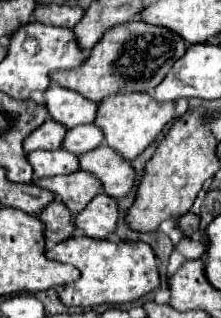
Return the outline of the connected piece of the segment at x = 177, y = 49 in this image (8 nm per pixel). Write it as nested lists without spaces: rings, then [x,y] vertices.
[[[130,20],[110,28],[104,38],[90,50],[88,60],[78,70],[52,72],[52,80],[64,88],[80,92],[92,102],[100,102],[112,94],[124,92],[152,92],[172,64],[186,54],[186,42],[174,30],[152,26],[144,20]]]

